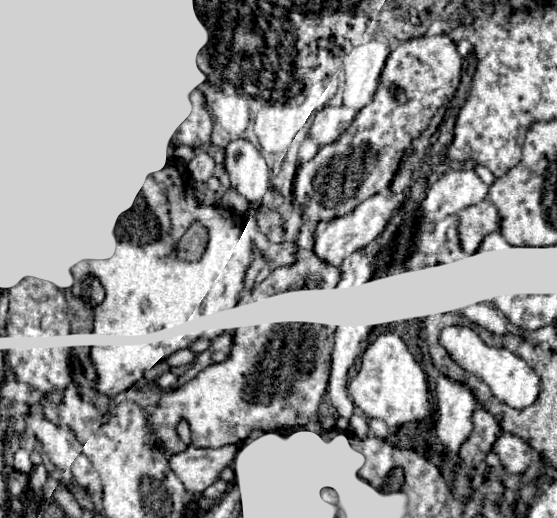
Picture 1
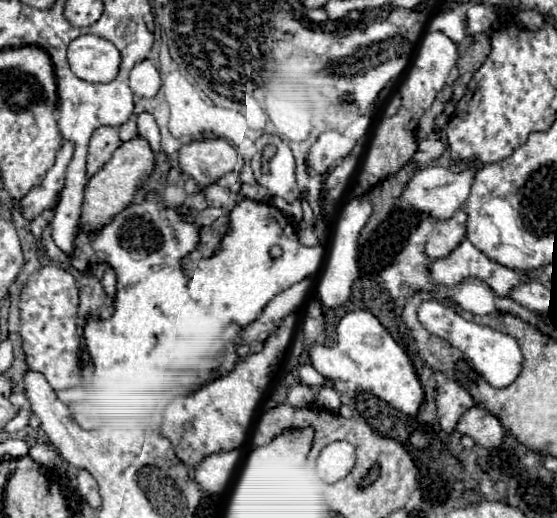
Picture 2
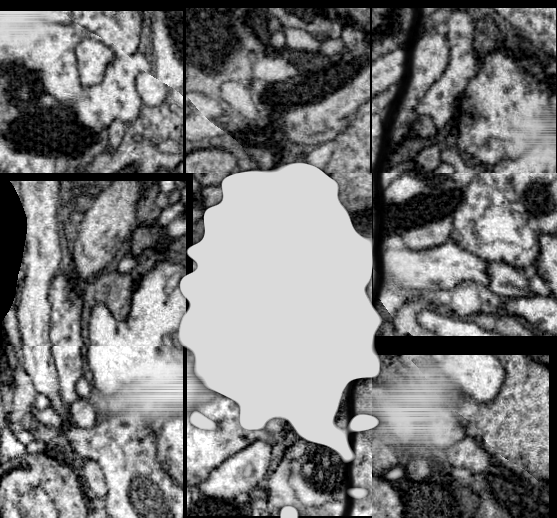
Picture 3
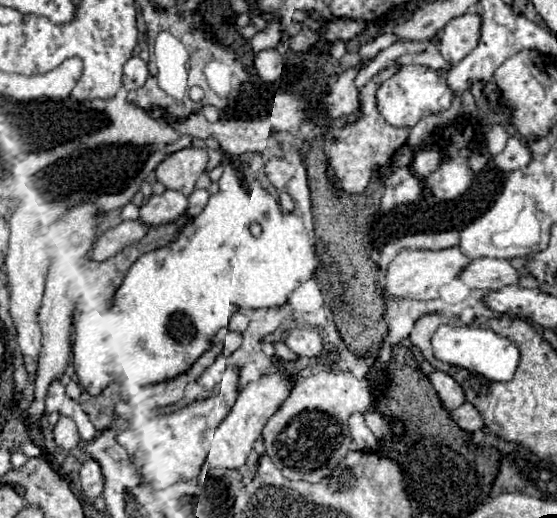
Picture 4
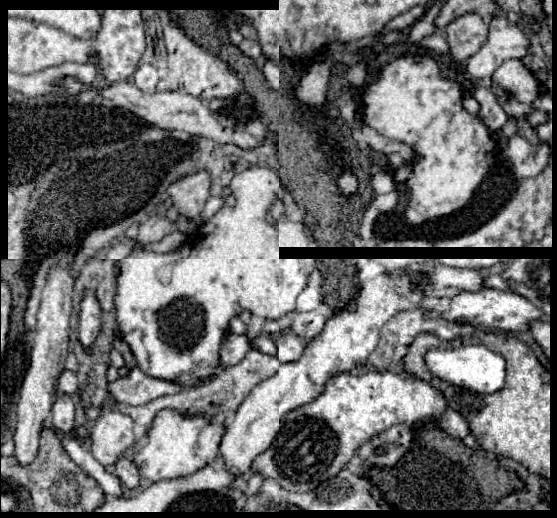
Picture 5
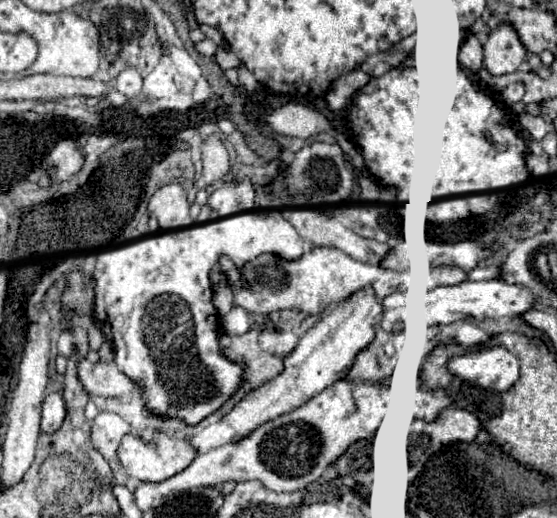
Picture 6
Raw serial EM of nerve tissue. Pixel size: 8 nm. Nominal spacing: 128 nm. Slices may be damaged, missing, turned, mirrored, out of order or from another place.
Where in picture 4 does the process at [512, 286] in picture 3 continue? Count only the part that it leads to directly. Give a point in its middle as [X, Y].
[482, 273]

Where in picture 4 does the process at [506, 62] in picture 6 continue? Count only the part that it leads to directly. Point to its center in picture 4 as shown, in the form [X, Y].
[458, 39]

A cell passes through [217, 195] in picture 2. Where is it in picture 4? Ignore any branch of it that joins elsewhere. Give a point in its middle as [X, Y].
[164, 209]

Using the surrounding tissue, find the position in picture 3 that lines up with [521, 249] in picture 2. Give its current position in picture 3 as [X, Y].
[515, 246]

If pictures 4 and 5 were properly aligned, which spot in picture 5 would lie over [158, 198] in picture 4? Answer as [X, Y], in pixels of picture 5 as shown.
[171, 202]

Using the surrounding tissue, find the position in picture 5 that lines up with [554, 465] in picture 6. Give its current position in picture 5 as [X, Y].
[532, 466]

